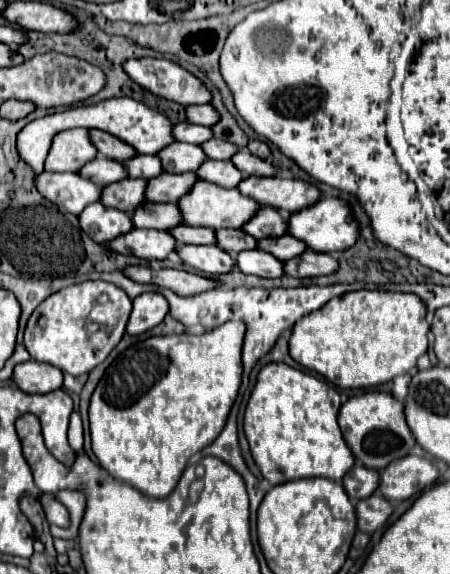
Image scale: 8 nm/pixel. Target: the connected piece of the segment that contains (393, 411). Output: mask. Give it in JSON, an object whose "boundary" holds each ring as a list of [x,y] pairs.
{"boundary":[[[366,392],[360,396],[350,398],[338,414],[338,424],[344,434],[346,444],[350,446],[356,460],[372,470],[382,472],[390,462],[402,460],[410,454],[416,446],[416,438],[412,436],[406,416],[404,416],[404,402],[396,400],[390,392]]]}

